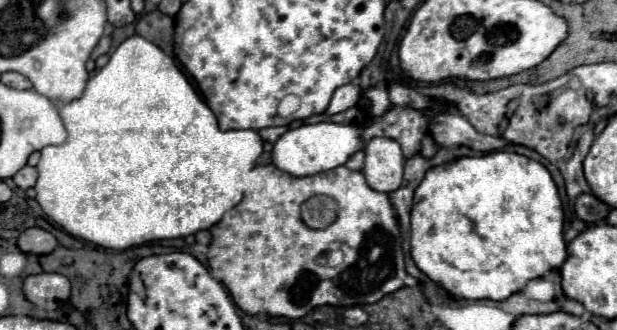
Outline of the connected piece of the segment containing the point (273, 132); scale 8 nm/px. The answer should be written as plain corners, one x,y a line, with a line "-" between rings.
268,127
268,129
260,129
258,133
260,133
260,137
264,139
264,141
270,141
270,143
274,143
280,135
284,135
288,131
288,127

